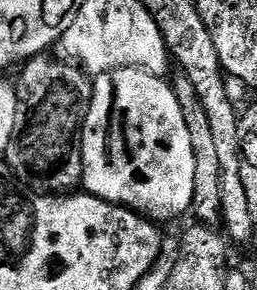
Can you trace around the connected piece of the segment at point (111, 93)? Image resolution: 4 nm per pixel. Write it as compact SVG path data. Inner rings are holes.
M114 69L111 73L97 74L94 81L94 94L90 100L90 110L82 128L82 185L85 192L111 201L114 205L124 205L135 210L155 222L163 223L169 217L178 217L189 210L194 203L194 180L196 179L196 155L192 151L192 138L188 135L188 127L184 124L184 115L180 111L180 103L176 103L173 88L163 78L154 77L142 69Z

